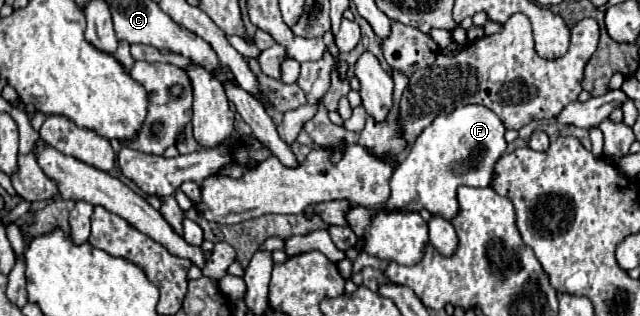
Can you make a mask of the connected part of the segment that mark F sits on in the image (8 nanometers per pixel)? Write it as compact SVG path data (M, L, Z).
M463 105L449 115L439 115L413 143L411 153L401 161L391 177L391 197L385 209L405 209L439 213L451 219L457 213L457 187L487 187L495 161L505 153L505 127L499 117L483 105Z

